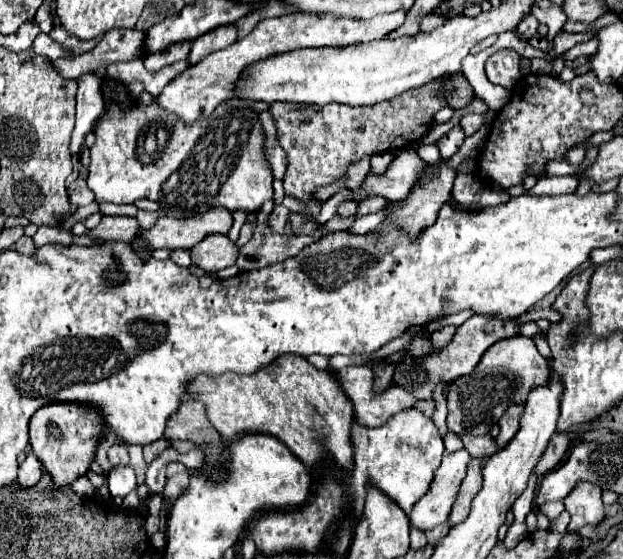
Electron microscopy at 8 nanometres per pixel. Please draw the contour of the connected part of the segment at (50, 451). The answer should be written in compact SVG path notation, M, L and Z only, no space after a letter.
M60 404L44 406L30 418L30 450L40 460L42 468L52 476L56 488L70 486L76 478L88 472L90 462L94 460L96 442L102 436L100 422L96 422L96 414L88 414L84 406L76 404Z

